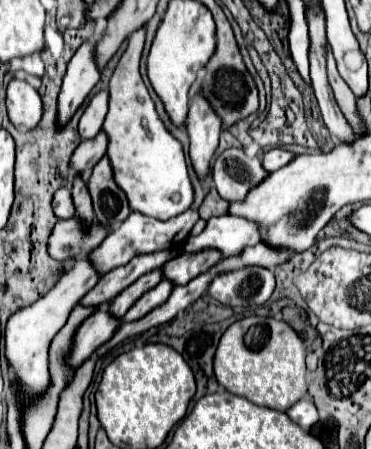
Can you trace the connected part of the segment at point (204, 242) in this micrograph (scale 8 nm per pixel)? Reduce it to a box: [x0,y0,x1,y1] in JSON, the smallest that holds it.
[181,214,261,260]

